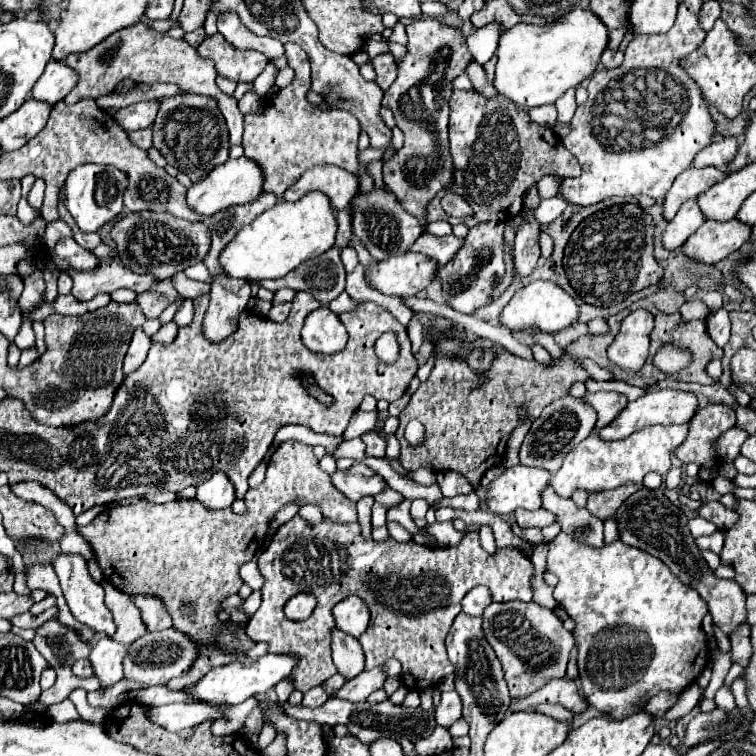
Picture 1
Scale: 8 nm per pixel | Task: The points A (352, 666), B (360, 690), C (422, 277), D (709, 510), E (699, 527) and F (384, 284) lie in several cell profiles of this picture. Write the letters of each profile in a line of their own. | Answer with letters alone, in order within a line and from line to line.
A
B
C F
D
E

